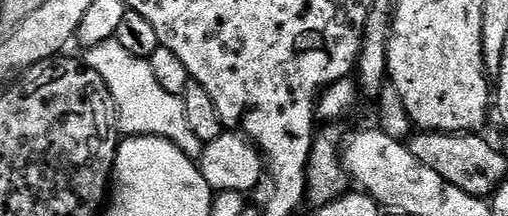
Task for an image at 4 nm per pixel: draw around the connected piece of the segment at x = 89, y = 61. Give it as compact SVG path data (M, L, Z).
M116 37L88 48L84 54L85 66L95 69L95 73L99 73L99 77L103 77L103 81L115 101L117 125L122 136L154 135L160 139L171 141L190 159L194 161L200 159L203 144L191 130L181 96L167 93L167 89L159 86L155 73L151 73L148 59L140 59L127 53L127 49L123 49L123 45L119 45Z

